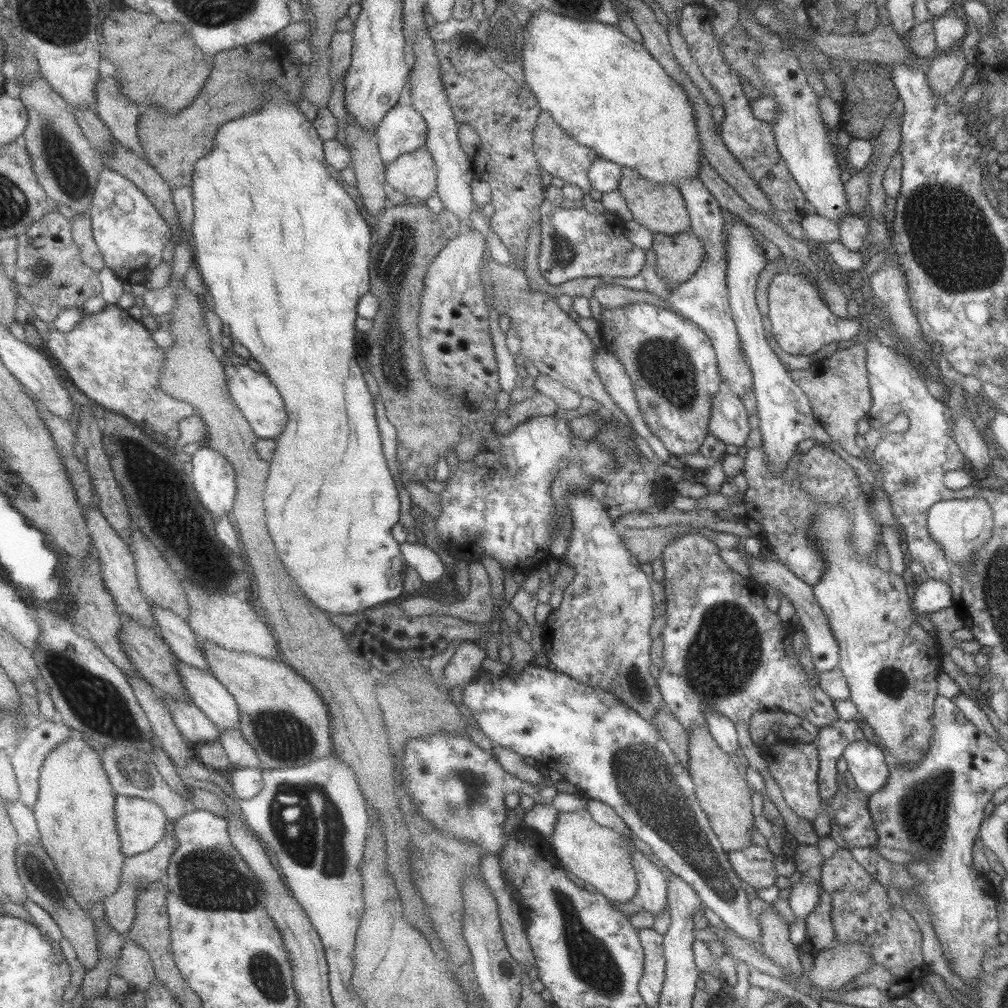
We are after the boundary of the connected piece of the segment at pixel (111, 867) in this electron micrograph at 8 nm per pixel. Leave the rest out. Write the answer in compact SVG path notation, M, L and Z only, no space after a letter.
M74 735L57 747L41 768L40 797L34 813L41 831L42 846L51 855L61 878L68 886L71 896L85 911L92 910L94 902L101 902L116 894L122 878L123 854L119 852L119 833L116 831L115 796L109 785L108 774L101 768L97 750L93 750L81 735Z

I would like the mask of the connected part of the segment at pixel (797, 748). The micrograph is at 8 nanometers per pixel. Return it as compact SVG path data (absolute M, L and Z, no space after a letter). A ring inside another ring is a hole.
M778 738L774 744L760 747L760 756L767 764L767 770L776 781L786 805L799 818L804 818L812 824L817 811L823 807L818 795L817 772L818 752L813 743L798 743L792 739Z

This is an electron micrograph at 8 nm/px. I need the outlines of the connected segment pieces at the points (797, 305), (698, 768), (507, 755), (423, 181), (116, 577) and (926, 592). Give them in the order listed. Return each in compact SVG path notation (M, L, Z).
M783 272L775 274L768 284L767 301L771 333L777 346L787 354L808 355L816 352L830 342L849 340L857 334L859 326L852 317L838 318L824 304L819 289L801 272Z
M693 725L688 730L688 774L694 785L694 793L701 810L707 815L710 827L716 834L722 849L727 853L744 846L754 846L750 830L754 827L751 815L749 787L739 774L735 760L721 750L712 739L705 725Z
M493 745L491 752L494 754L496 761L502 766L502 770L505 770L508 774L527 782L529 785L533 784L538 789L546 784L537 770L538 767L527 765L523 761L523 757L515 754L511 749Z
M424 147L405 153L384 166L387 191L425 202L435 194L437 170Z
M85 507L84 517L86 518L89 534L97 549L97 556L100 563L100 572L103 575L104 587L111 593L119 611L130 616L133 620L143 623L145 626L154 628L154 631L161 636L155 624L149 600L140 591L139 581L136 579L136 565L133 555L125 540L121 538L116 530L109 524L109 520L103 515L98 507Z
M929 577L925 582L916 581L910 600L910 610L916 616L929 616L930 613L949 608L952 604L951 589L942 580Z

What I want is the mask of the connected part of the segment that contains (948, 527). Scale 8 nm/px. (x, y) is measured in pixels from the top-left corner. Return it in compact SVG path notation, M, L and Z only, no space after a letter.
M981 497L938 500L929 507L926 527L929 536L941 547L947 562L962 564L976 558L976 550L992 535L994 520L989 503Z

